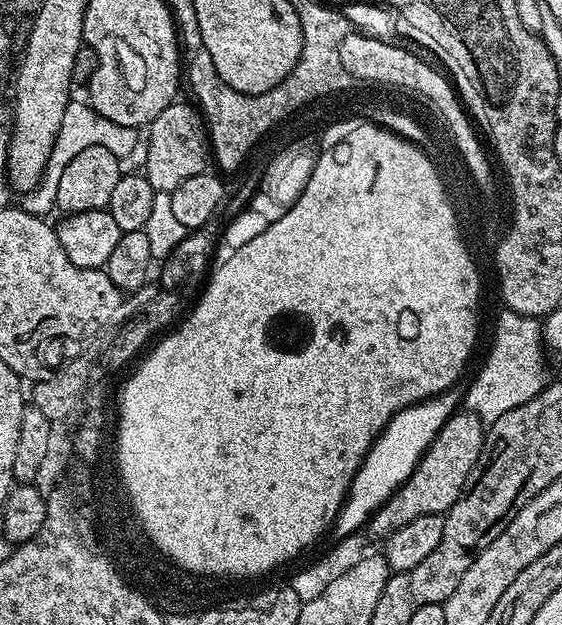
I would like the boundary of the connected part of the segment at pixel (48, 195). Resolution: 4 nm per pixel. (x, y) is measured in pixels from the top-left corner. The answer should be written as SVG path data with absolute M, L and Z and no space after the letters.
M72 101L68 103L65 117L61 117L61 129L57 133L57 141L53 145L53 153L47 162L43 179L36 190L26 192L22 196L23 210L28 211L31 215L50 216L50 211L56 210L55 198L57 197L57 184L61 181L61 173L65 173L65 165L69 165L69 161L73 161L73 157L77 157L77 153L81 153L81 149L89 149L89 145L101 145L115 155L126 157L135 151L135 135L137 135L136 128L117 125L117 121L109 121L109 117L101 117L93 110L90 102Z

